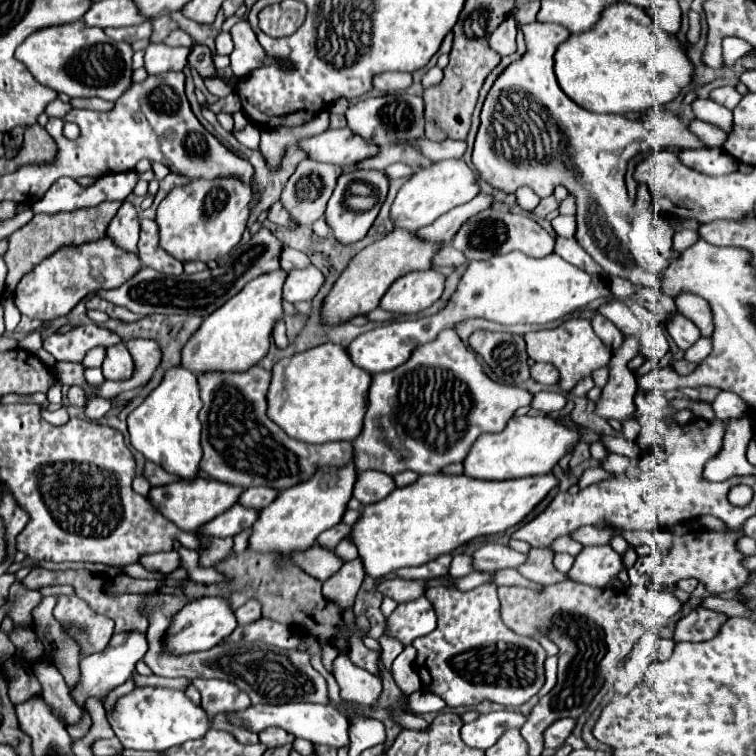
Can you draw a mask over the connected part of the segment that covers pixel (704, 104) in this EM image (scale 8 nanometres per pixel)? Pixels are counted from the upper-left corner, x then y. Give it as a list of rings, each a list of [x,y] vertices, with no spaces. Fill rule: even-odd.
[[[696,99],[692,103],[692,109],[694,109],[694,115],[698,119],[708,121],[712,125],[718,125],[726,133],[732,131],[732,111],[728,111],[726,107],[714,103],[712,99]]]

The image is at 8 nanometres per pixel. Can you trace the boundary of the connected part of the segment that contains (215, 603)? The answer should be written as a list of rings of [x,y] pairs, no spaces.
[[[204,597],[186,603],[186,607],[174,617],[172,631],[168,633],[168,647],[172,653],[192,653],[192,651],[206,651],[222,643],[230,637],[230,633],[238,627],[234,611],[224,597]]]

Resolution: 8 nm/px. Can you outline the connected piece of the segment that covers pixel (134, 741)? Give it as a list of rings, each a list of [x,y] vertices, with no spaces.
[[[136,687],[116,701],[106,719],[120,743],[136,751],[166,751],[190,739],[202,739],[212,729],[212,719],[202,705],[190,701],[184,691],[168,687]]]

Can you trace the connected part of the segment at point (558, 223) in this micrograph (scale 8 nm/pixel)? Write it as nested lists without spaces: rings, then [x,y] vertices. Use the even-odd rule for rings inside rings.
[[[558,215],[556,219],[552,219],[552,227],[560,237],[574,237],[574,233],[576,233],[576,217]]]

